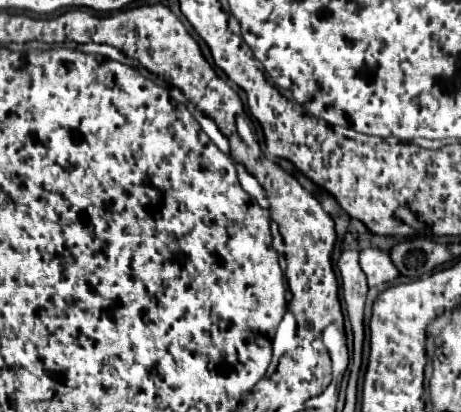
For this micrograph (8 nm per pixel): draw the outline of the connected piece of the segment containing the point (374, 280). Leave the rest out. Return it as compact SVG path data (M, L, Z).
M370 246L360 252L360 268L366 272L368 286L378 286L384 282L394 280L400 272L390 260L390 254L386 250L380 250L376 246Z

